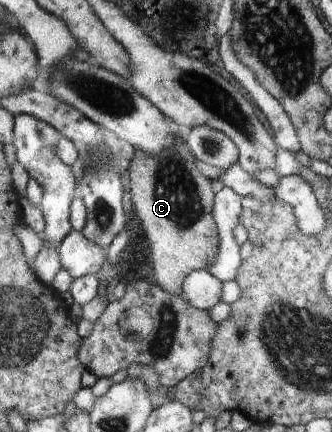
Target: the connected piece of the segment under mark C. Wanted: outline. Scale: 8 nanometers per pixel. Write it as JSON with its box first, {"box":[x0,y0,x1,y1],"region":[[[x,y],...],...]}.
{"box":[124,138,218,297],"region":[[[176,138],[168,149],[164,148],[158,155],[155,155],[154,157],[148,157],[140,151],[135,151],[133,160],[130,162],[127,172],[124,174],[125,187],[129,192],[132,204],[131,218],[135,221],[136,224],[138,224],[140,232],[142,232],[142,234],[147,238],[147,243],[149,244],[150,264],[151,269],[153,270],[154,282],[168,294],[176,295],[177,297],[182,296],[181,286],[184,278],[186,278],[186,275],[190,274],[192,271],[206,271],[206,266],[217,253],[218,246],[217,228],[211,215],[213,193],[210,189],[210,181],[197,169],[196,164],[197,162],[191,156],[191,152],[188,150],[188,147],[178,138]]]}

